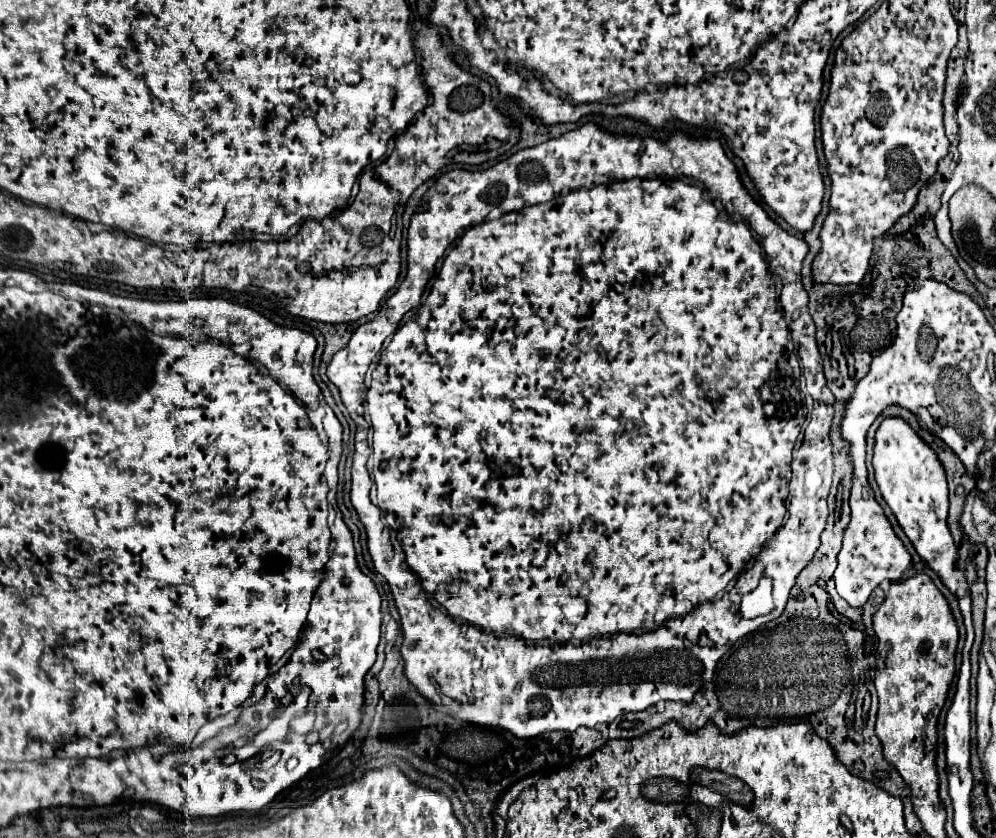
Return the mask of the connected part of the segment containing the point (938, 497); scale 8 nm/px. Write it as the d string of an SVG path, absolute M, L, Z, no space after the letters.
M885 418L875 434L875 456L873 456L875 480L879 490L893 510L899 526L915 546L917 554L939 574L941 582L959 598L961 614L965 618L967 638L973 640L971 624L971 592L963 570L957 568L957 546L947 528L947 480L941 462L935 452L913 432L913 428L901 418Z

